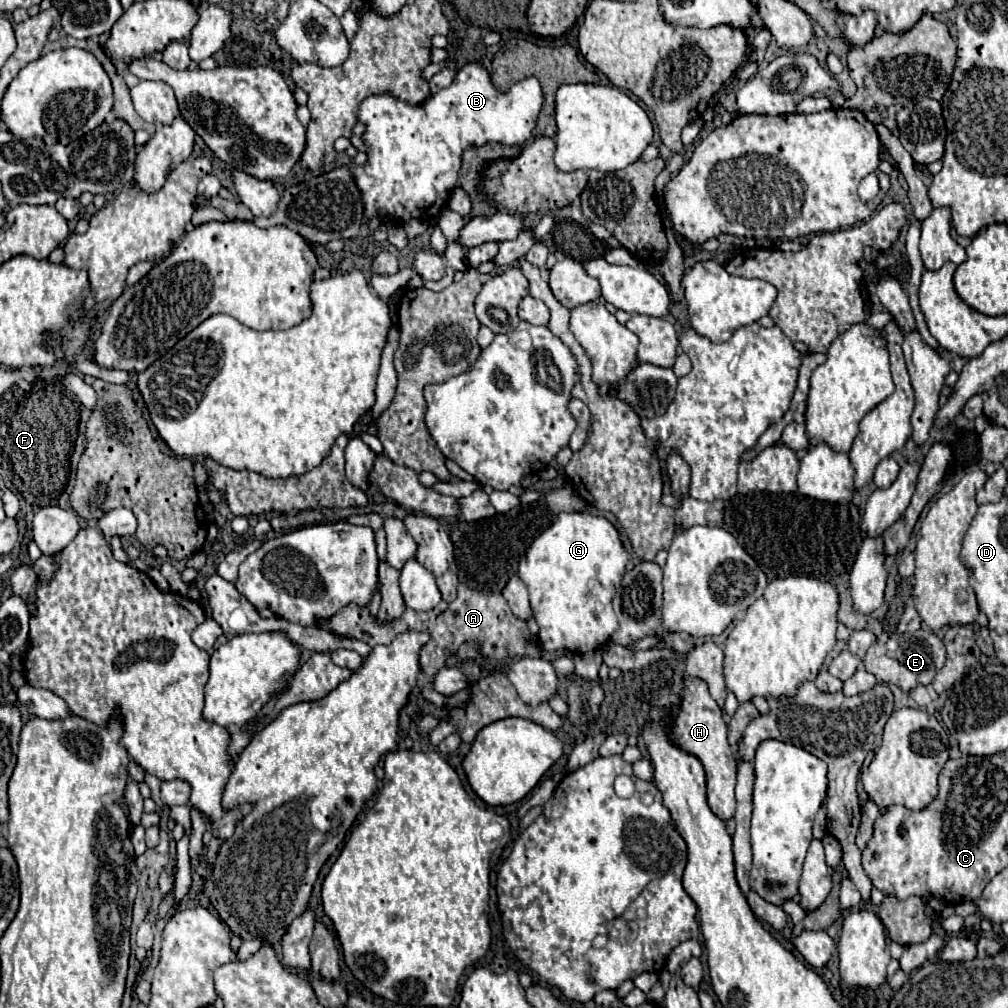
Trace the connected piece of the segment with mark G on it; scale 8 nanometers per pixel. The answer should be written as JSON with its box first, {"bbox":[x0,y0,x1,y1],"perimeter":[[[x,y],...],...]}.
{"bbox":[518,513,630,653],"perimeter":[[[560,513],[556,523],[534,539],[518,567],[518,575],[530,591],[530,603],[540,627],[538,637],[542,649],[588,653],[604,647],[610,641],[610,635],[618,627],[612,599],[616,594],[616,587],[622,581],[628,561],[630,553],[626,551],[620,533],[606,517],[594,517],[588,513]]]}

